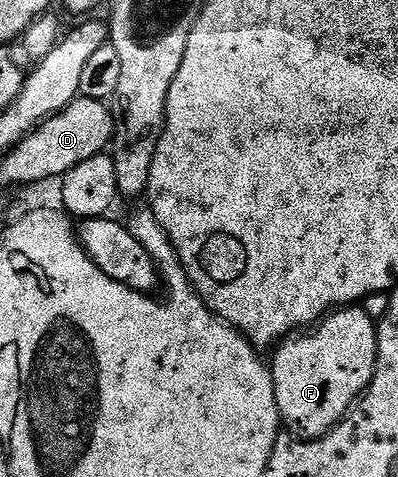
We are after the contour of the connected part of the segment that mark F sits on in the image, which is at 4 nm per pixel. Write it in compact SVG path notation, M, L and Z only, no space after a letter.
M349 305L325 315L315 329L289 337L275 348L276 356L270 359L274 397L283 426L293 436L304 441L321 439L323 435L329 435L348 416L348 411L363 395L376 372L377 326L378 323L367 315L363 306Z

